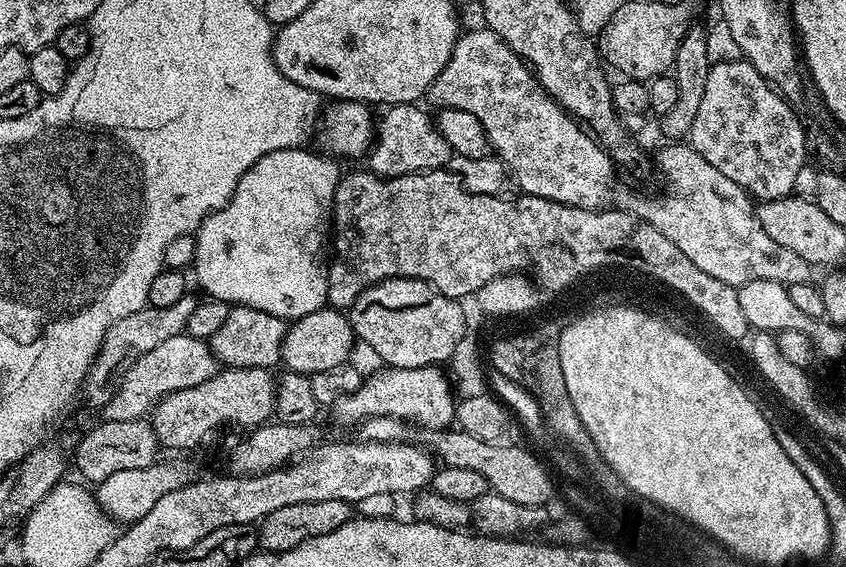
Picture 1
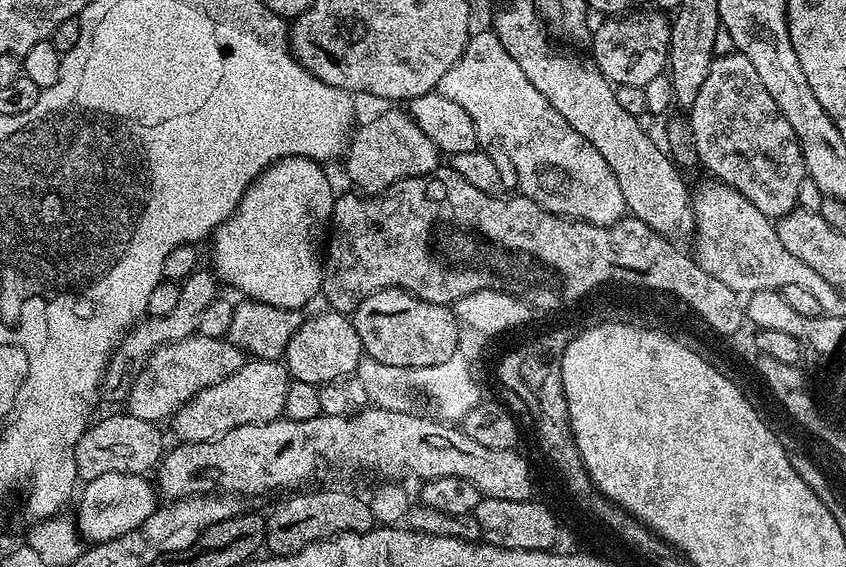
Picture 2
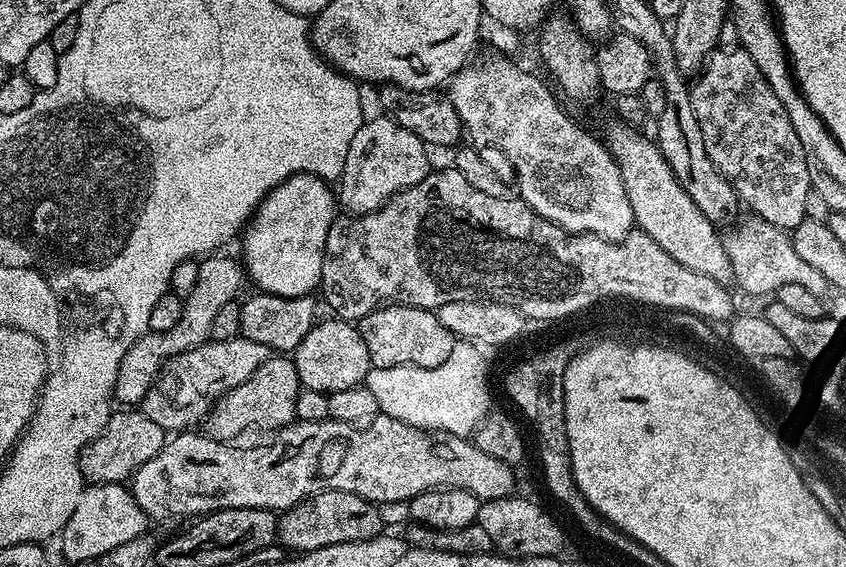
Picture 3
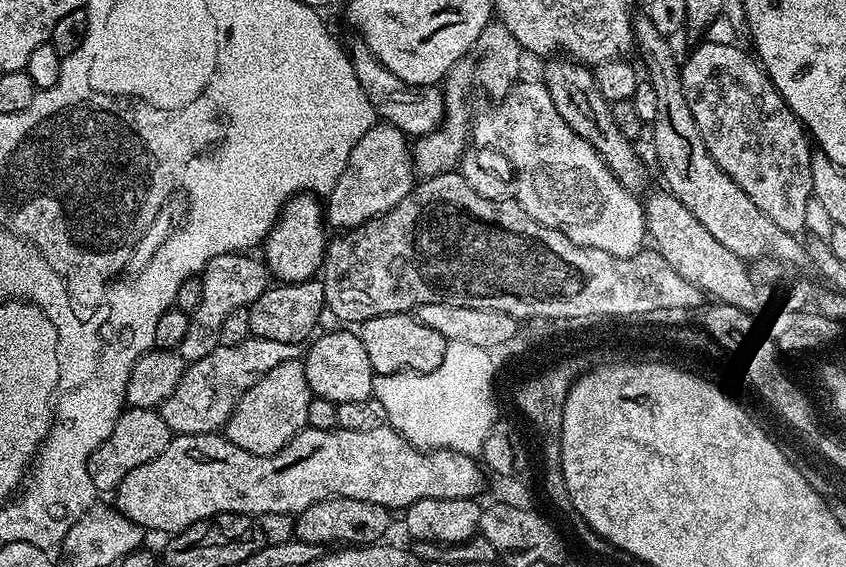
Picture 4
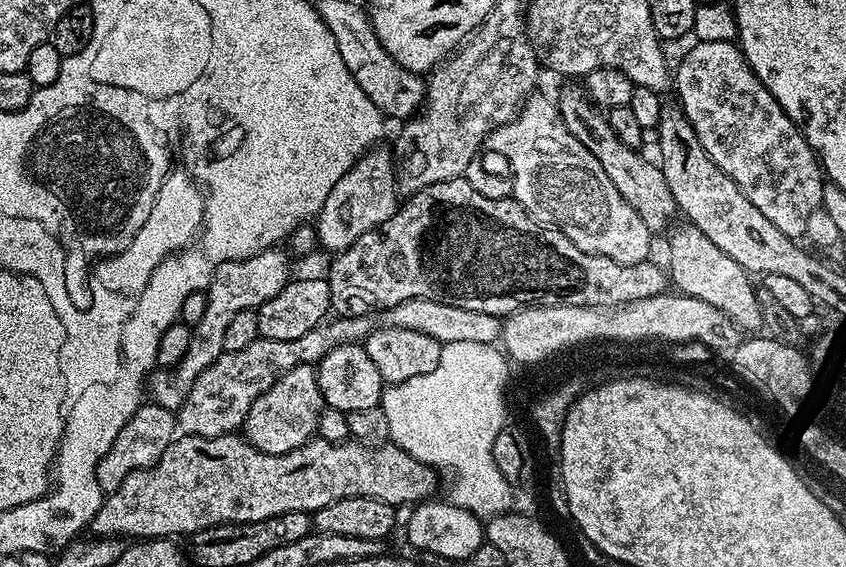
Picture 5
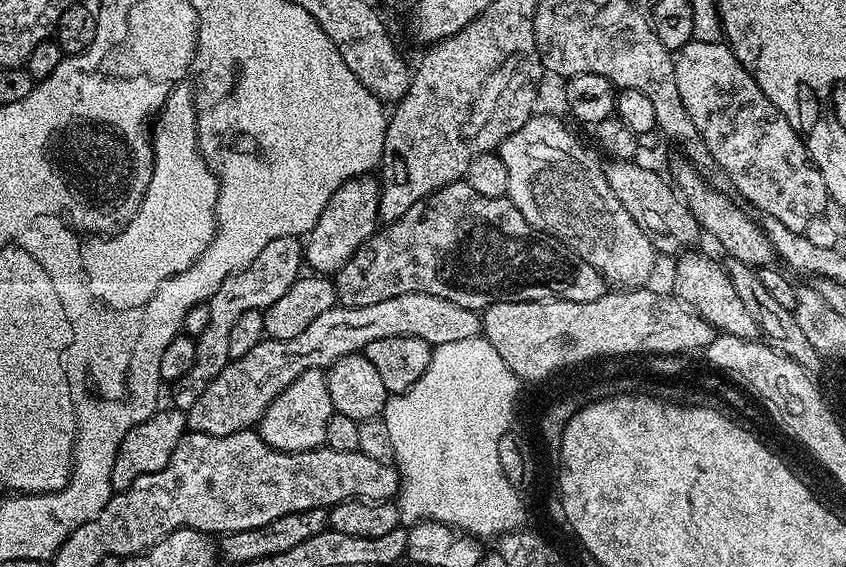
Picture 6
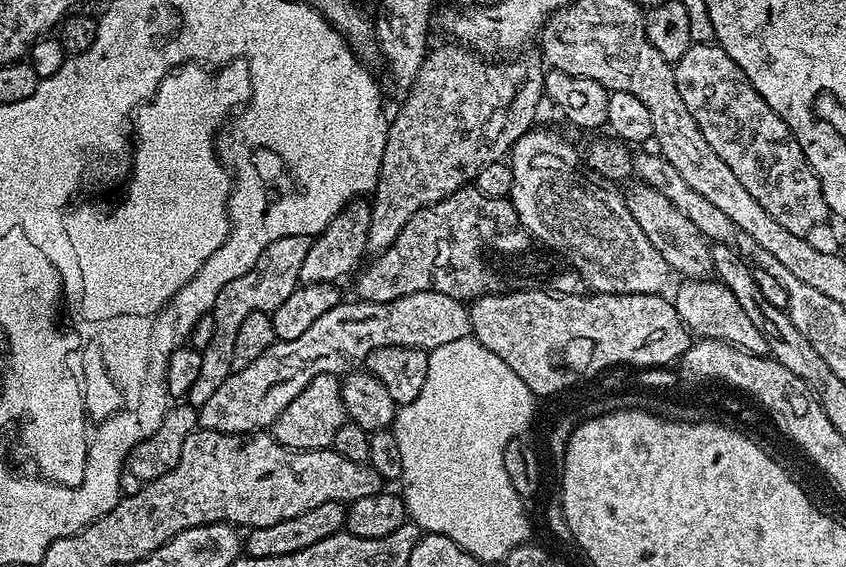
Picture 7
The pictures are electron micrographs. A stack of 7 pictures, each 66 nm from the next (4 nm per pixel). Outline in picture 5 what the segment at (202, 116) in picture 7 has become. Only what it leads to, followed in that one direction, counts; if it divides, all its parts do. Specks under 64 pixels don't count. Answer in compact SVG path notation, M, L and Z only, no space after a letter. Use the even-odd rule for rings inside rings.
M174 170L170 174L168 184L164 184L164 192L160 192L160 200L156 200L156 212L152 212L152 220L144 224L144 232L140 232L140 240L132 244L132 252L124 252L120 260L109 260L100 269L100 277L108 287L130 290L139 288L152 272L152 264L168 252L168 248L176 248L176 244L184 244L184 240L198 235L204 223L204 201L206 197L199 184L187 171Z

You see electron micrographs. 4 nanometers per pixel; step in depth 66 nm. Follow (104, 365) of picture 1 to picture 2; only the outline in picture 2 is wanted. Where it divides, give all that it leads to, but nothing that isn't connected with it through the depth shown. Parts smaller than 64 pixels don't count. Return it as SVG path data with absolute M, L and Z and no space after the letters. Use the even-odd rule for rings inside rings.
M197 270L182 281L178 306L174 306L174 310L170 314L148 316L133 324L124 333L120 343L116 345L116 351L108 359L108 365L104 371L104 380L100 384L100 390L105 401L107 399L113 400L114 403L123 405L127 401L138 374L158 349L167 344L185 340L188 336L197 335L202 310L206 310L206 306L210 306L212 302L218 299L218 292L216 292L217 277L211 271L208 271L209 273L204 271Z

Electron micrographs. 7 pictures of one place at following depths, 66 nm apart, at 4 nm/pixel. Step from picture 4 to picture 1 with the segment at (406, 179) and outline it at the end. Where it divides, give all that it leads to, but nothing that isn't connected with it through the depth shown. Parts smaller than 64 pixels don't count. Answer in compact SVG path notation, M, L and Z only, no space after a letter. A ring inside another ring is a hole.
M419 103L393 104L387 109L384 117L379 117L374 128L372 147L367 153L367 167L377 176L401 176L411 172L429 172L442 168L452 159L452 147L442 138L436 128L436 121L431 115L420 109Z

